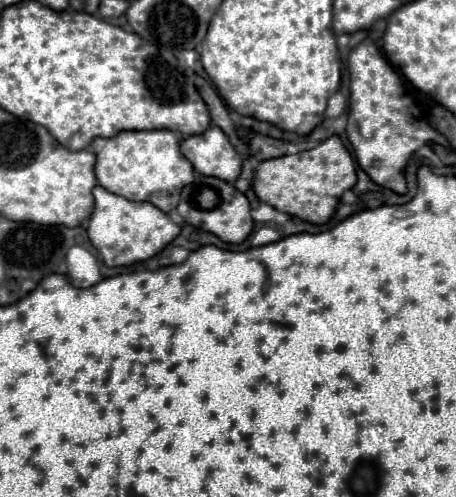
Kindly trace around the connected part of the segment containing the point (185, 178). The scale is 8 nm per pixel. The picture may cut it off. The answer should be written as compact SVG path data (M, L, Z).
M168 129L154 131L120 131L110 139L94 139L92 151L96 153L96 177L98 183L110 193L128 197L132 201L152 201L166 213L174 211L180 193L196 177L192 163L180 151L182 137Z

